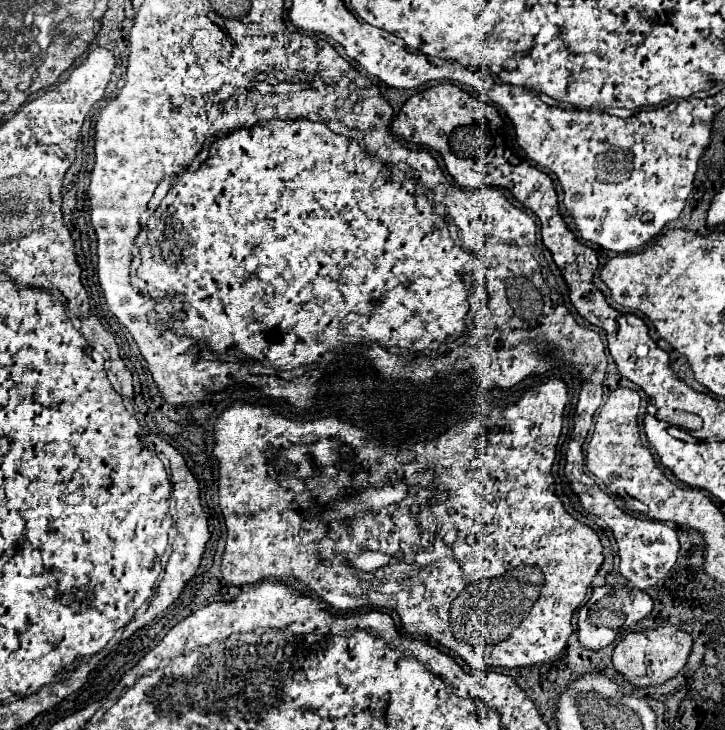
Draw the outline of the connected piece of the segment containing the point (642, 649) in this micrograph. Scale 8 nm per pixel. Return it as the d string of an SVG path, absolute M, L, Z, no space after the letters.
M668 624L668 626L658 626L658 628L626 634L624 640L614 648L612 662L614 662L614 668L628 682L632 682L638 688L646 688L646 686L664 684L666 680L674 678L686 664L690 650L692 650L692 636L684 632L680 626Z

